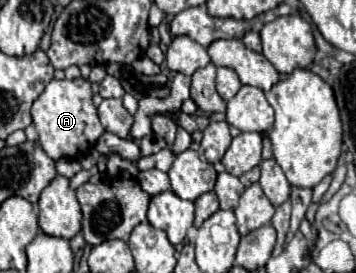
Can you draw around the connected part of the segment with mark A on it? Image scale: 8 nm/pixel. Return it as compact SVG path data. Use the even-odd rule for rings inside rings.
M84 78L50 80L44 92L32 104L32 124L40 134L42 148L52 160L60 160L64 156L68 158L84 156L104 134L96 106L92 104L90 82Z

